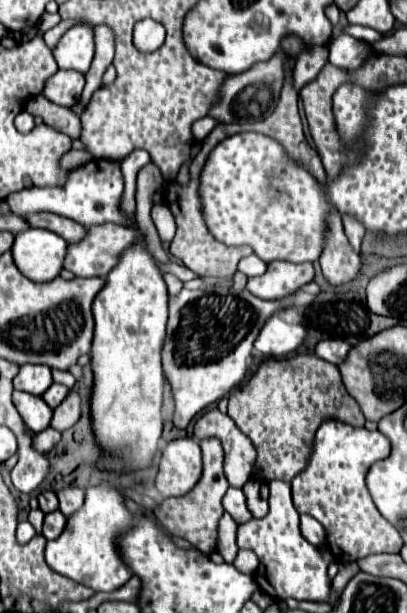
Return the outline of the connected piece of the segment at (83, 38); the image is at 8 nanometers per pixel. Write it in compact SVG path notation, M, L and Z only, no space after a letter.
M90 25L70 27L60 45L54 49L54 59L60 69L74 69L86 73L94 59L94 29Z

